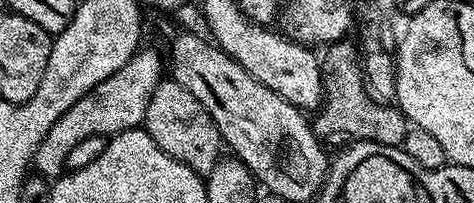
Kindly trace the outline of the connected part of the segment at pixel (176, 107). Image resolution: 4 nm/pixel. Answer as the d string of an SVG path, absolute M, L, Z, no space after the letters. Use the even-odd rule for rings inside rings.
M161 81L157 85L145 109L142 126L149 137L157 141L159 148L169 153L169 157L181 161L181 165L189 165L189 169L201 176L205 177L219 164L221 140L213 117L209 117L205 105L201 105L201 101L197 101L189 89L181 89L181 85L174 81Z

